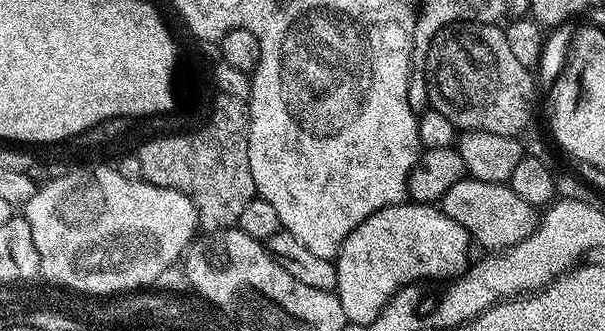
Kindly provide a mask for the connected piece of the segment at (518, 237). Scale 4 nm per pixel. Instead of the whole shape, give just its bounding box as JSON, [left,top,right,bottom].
[441,177,540,253]

